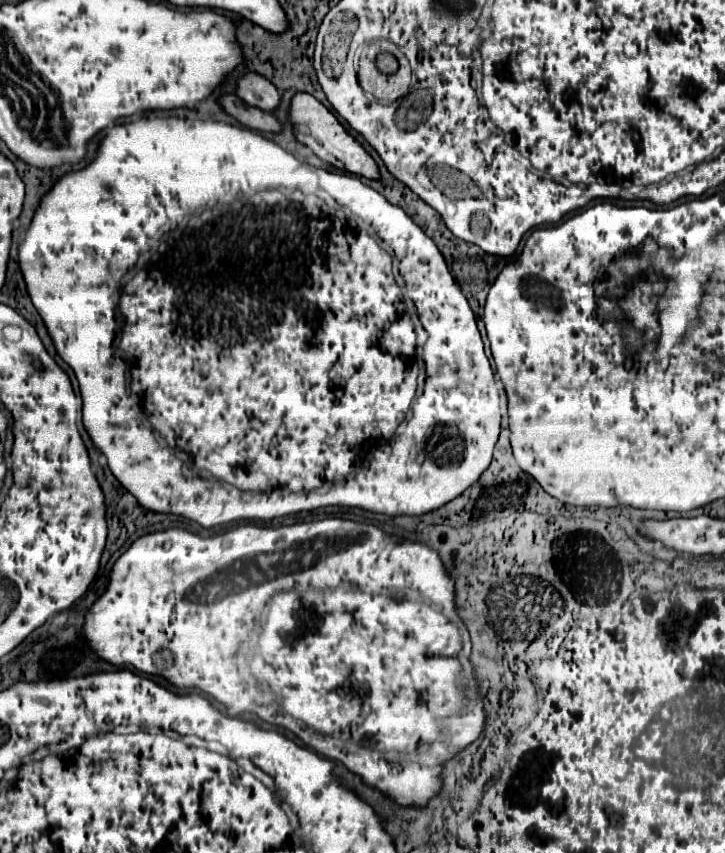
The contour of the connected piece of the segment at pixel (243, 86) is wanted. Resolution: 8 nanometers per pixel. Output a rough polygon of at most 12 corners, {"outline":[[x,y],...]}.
{"outline":[[258,73],[240,77],[238,97],[262,111],[276,111],[278,89]]}

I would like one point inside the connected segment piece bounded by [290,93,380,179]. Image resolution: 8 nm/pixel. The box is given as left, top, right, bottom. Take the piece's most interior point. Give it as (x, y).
(314, 125)

